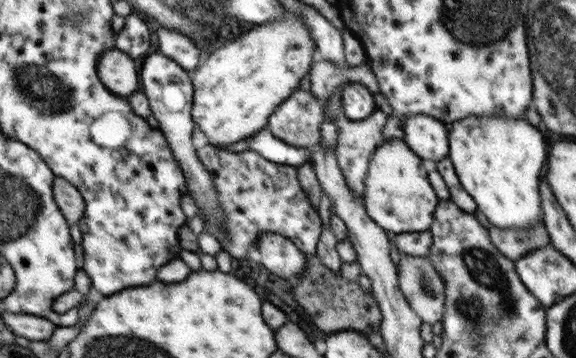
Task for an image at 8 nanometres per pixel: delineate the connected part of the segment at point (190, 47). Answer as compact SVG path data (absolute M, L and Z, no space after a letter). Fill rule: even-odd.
M158 29L159 52L173 59L180 67L192 73L198 67L200 49L194 40L175 29Z

